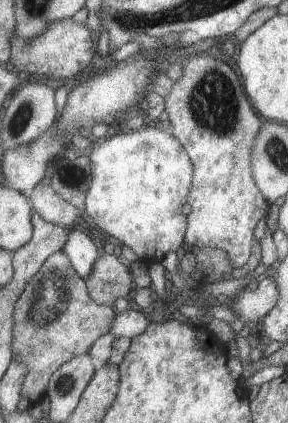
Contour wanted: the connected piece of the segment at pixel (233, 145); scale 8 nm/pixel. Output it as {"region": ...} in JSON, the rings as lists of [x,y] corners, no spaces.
{"region":[[[206,52],[189,56],[182,66],[181,77],[172,81],[172,87],[163,99],[168,114],[165,126],[173,137],[182,142],[194,165],[194,180],[186,199],[191,212],[186,216],[188,230],[182,248],[185,251],[193,247],[223,250],[231,265],[240,268],[250,260],[254,250],[255,226],[266,216],[270,204],[258,188],[250,166],[254,140],[258,138],[265,120],[250,102],[239,74],[230,65],[230,62],[221,62],[219,56],[211,58],[211,54]]]}

